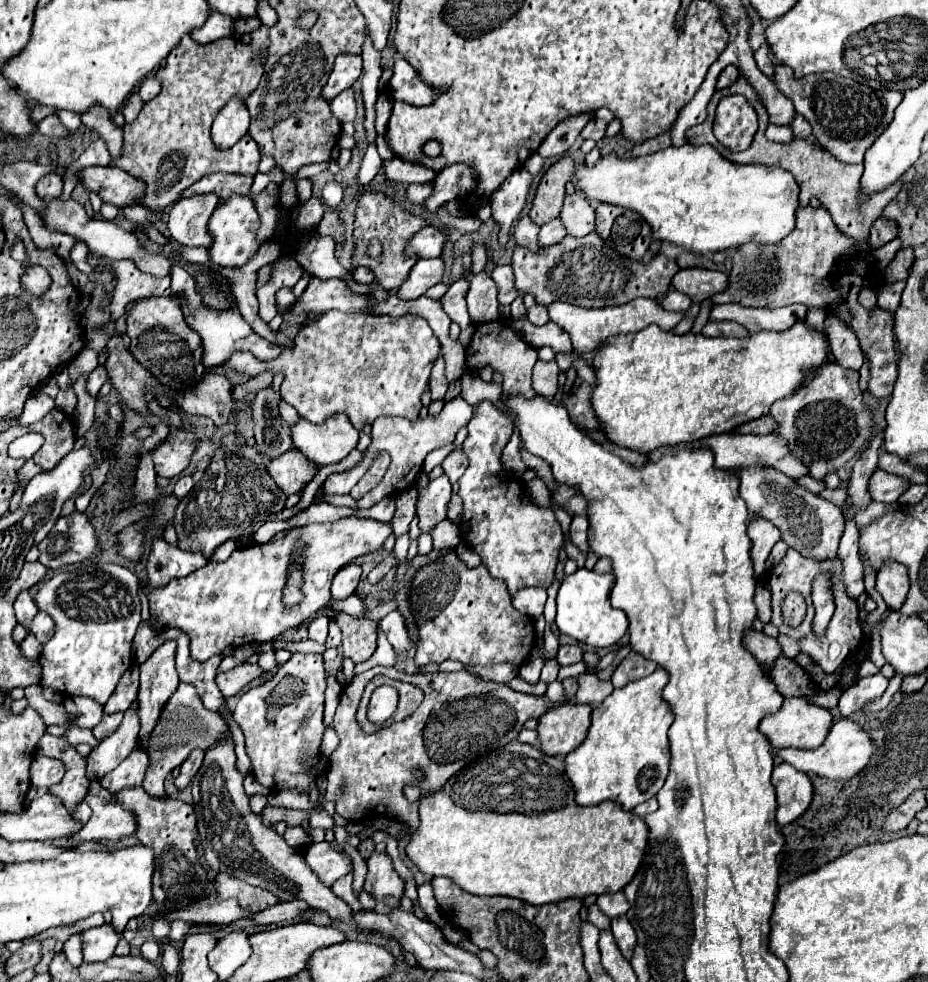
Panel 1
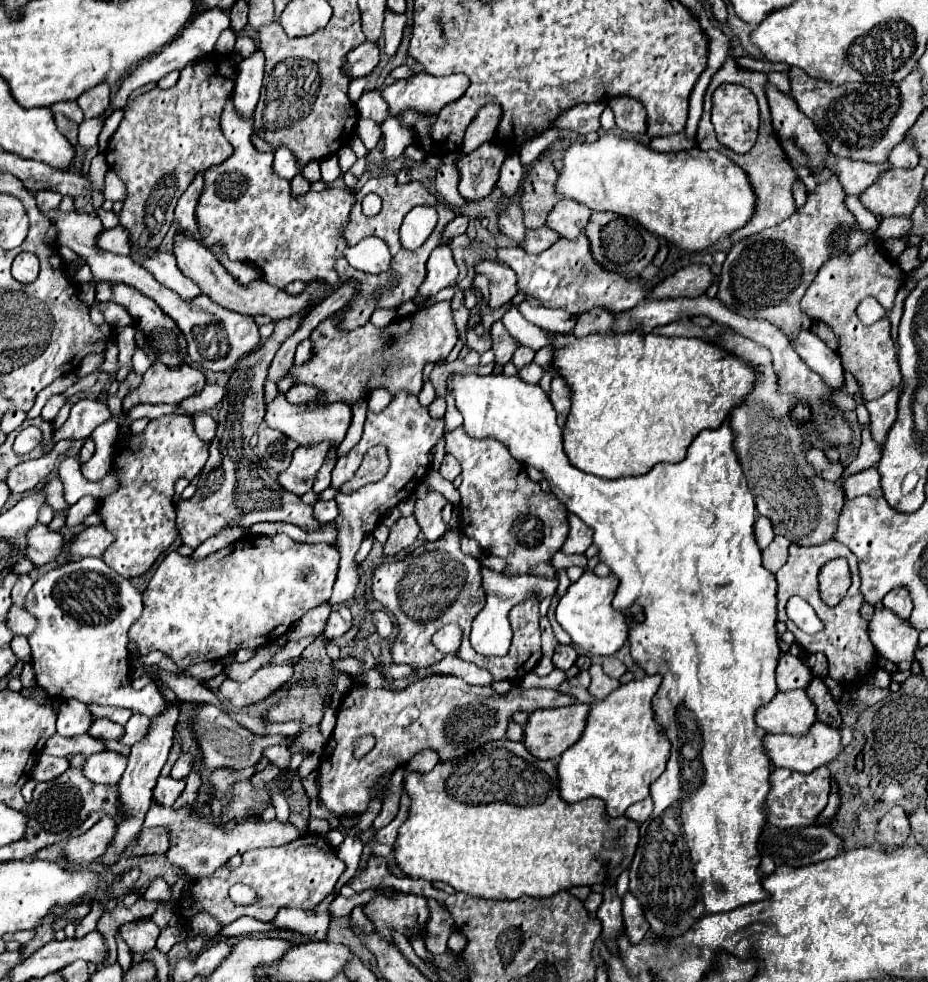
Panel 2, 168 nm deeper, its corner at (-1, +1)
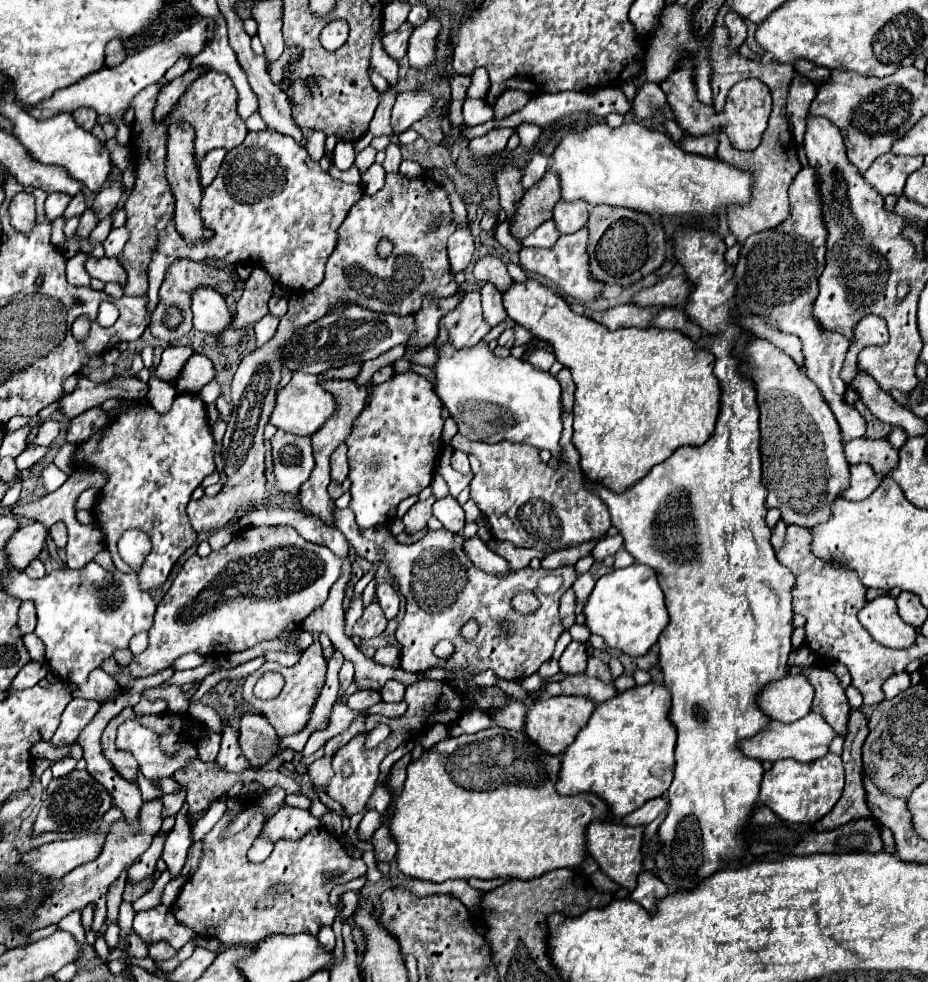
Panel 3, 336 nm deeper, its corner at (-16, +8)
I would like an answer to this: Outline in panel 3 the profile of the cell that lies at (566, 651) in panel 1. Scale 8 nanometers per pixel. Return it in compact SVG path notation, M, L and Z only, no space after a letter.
M570 642L564 650L564 654L560 656L558 664L560 664L560 672L564 674L580 674L586 668L586 646L582 642Z

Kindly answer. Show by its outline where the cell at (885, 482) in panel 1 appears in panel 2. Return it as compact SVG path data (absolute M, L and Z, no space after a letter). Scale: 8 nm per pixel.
M875 467L849 475L843 483L845 489L845 497L847 499L855 499L861 495L869 495L869 497L883 497L883 489L881 489L881 477L879 471Z

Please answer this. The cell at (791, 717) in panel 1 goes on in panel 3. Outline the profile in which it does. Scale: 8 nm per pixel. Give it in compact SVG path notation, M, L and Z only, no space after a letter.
M788 674L760 690L756 704L770 720L794 722L810 712L814 688L804 674Z

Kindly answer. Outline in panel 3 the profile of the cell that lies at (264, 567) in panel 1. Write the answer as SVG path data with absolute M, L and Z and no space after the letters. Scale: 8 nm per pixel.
M254 526L246 528L222 550L212 552L206 558L190 556L172 588L156 608L154 626L148 630L148 648L142 654L132 656L126 666L120 666L130 678L142 678L168 668L176 658L188 652L200 652L204 656L220 656L230 652L242 652L258 642L274 640L282 630L294 630L304 618L320 608L332 584L340 578L342 560L326 546L304 540L292 526Z

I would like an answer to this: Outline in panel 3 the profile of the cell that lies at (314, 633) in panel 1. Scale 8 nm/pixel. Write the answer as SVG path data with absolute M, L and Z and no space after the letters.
M370 604L364 608L362 618L353 626L353 635L358 638L374 638L380 636L386 630L386 616L380 608L380 604Z

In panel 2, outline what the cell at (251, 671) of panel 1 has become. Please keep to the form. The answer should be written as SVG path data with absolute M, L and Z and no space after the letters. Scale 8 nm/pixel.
M267 665L267 667L261 667L251 679L243 683L235 679L223 681L219 691L235 707L245 707L269 697L277 687L289 681L291 675L293 675L293 665Z

